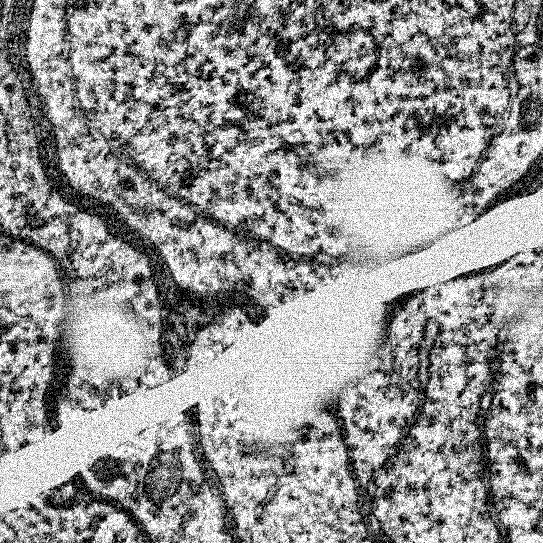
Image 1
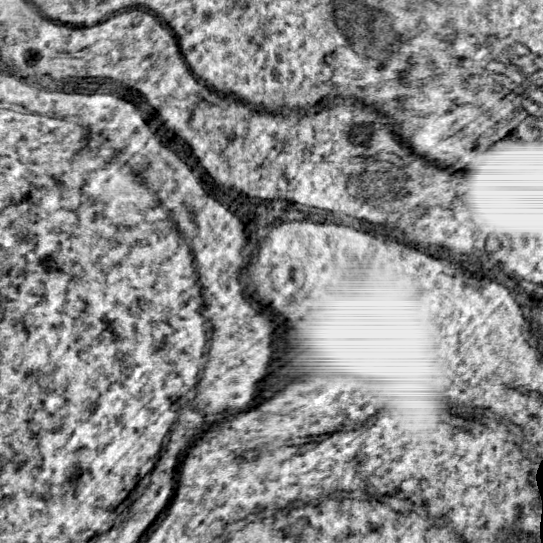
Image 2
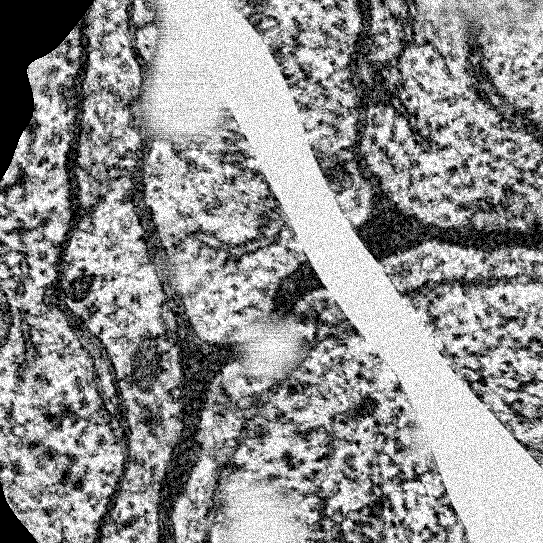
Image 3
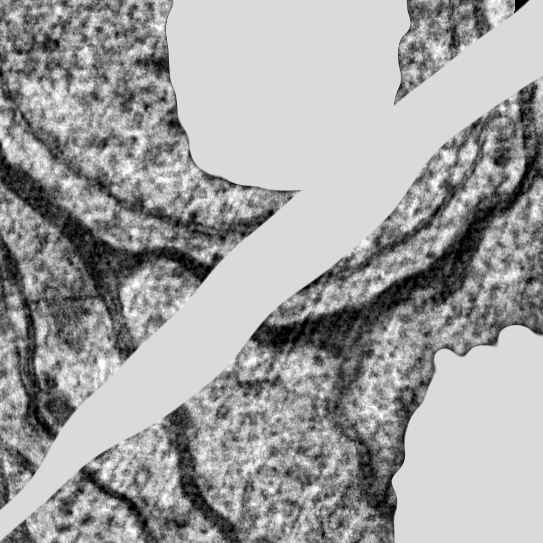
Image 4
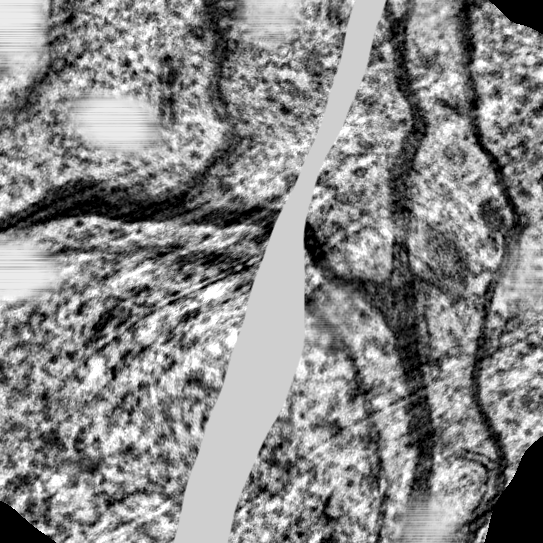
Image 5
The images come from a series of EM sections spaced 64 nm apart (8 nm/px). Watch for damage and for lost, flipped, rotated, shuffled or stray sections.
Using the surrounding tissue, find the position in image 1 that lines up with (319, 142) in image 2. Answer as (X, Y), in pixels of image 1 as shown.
(106, 393)

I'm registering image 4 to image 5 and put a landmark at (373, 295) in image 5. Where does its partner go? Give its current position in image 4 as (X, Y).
(126, 257)

